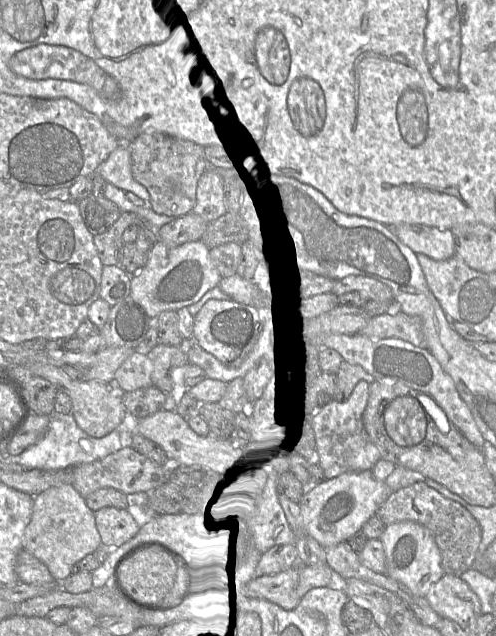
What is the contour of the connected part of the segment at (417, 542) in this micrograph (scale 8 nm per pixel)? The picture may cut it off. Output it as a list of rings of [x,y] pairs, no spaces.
[[[402,521],[390,524],[379,539],[385,551],[386,574],[404,585],[413,595],[426,597],[431,586],[445,575],[436,542],[429,530],[419,523]]]

